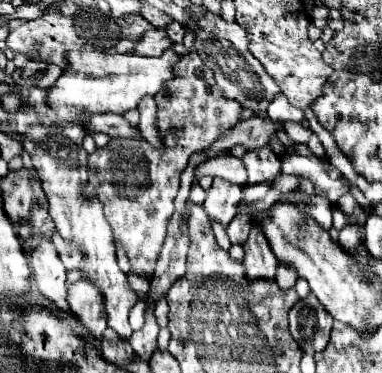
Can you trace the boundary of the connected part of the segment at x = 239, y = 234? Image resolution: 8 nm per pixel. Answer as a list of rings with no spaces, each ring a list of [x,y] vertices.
[[[237,217],[231,221],[231,225],[227,227],[227,235],[231,239],[233,245],[243,245],[245,239],[247,239],[247,233],[249,233],[249,227],[245,225],[243,217]]]

